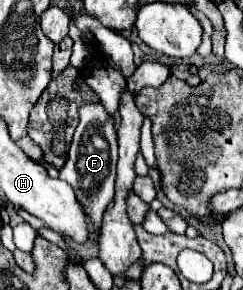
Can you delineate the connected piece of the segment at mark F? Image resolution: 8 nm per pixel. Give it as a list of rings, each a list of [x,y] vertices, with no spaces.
[[[87,101],[85,105],[79,107],[79,125],[75,127],[75,135],[71,141],[71,149],[67,155],[67,161],[63,165],[63,169],[59,171],[59,177],[63,181],[67,181],[73,189],[75,195],[79,195],[79,201],[83,203],[87,217],[91,219],[91,223],[99,229],[99,221],[103,217],[103,211],[107,209],[107,205],[113,199],[113,187],[115,187],[115,163],[117,163],[117,131],[115,131],[115,119],[105,111],[105,107],[101,105],[101,101]]]

